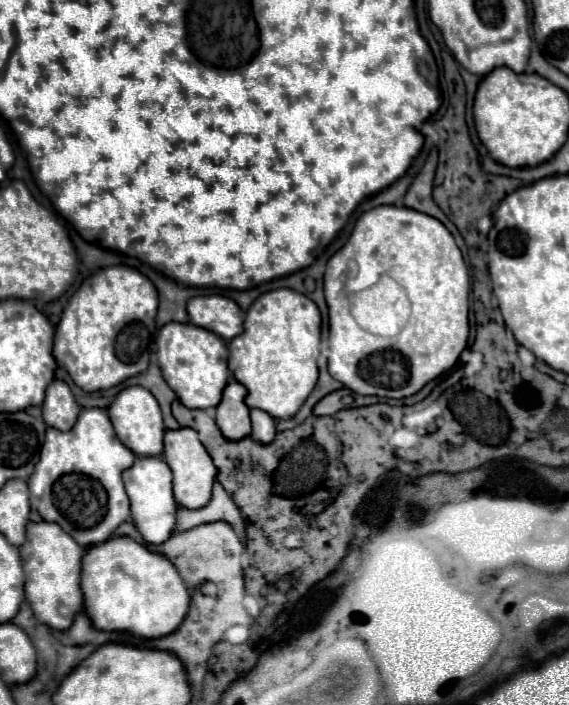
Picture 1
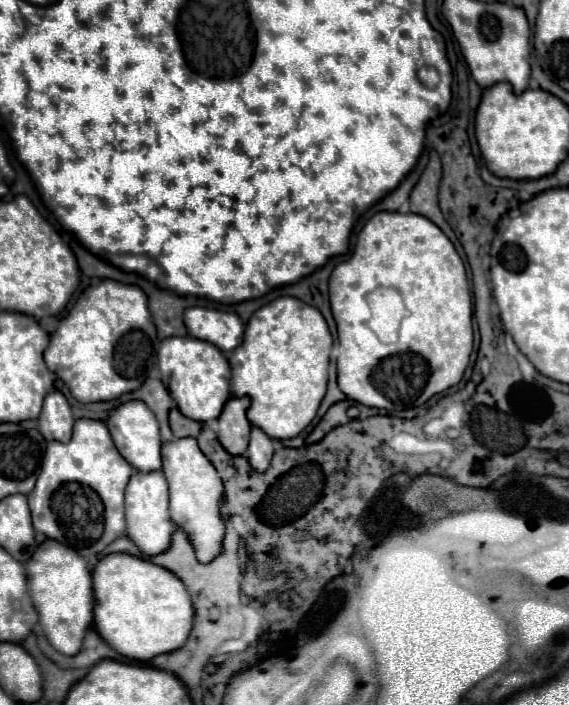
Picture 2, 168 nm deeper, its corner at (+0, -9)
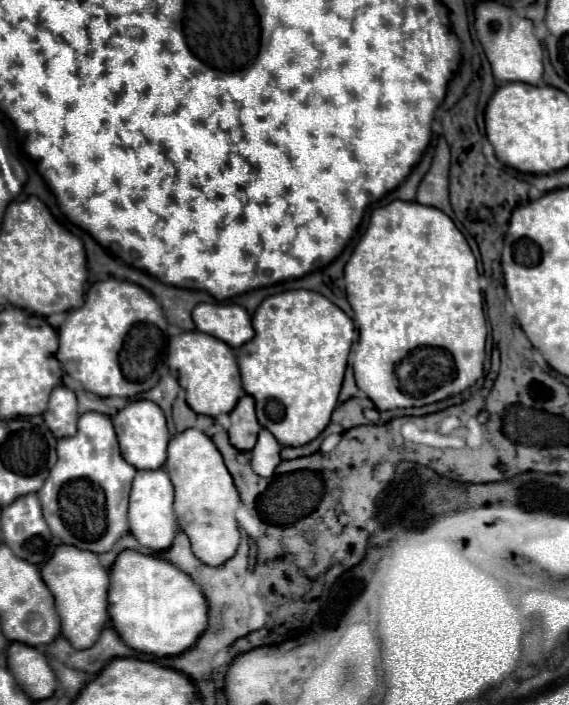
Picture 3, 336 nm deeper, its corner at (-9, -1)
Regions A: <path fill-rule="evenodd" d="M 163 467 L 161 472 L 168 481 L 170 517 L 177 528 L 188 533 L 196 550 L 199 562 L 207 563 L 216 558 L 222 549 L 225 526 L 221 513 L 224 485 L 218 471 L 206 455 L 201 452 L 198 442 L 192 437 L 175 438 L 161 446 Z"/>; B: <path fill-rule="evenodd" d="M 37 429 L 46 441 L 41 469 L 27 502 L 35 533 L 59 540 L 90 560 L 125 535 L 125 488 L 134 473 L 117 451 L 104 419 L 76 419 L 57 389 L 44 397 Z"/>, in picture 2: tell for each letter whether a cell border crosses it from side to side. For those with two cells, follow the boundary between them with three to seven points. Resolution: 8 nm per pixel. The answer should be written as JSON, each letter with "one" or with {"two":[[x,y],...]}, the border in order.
{"A":"one","B":{"two":[[75,420],[69,440],[63,442],[52,439],[46,442]]}}

